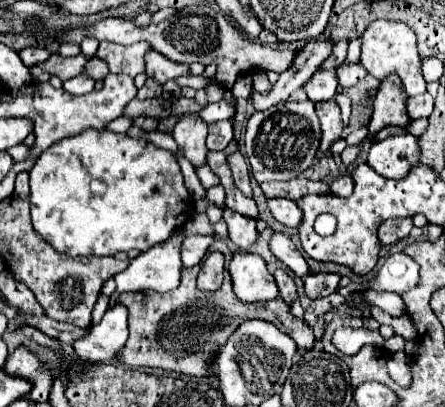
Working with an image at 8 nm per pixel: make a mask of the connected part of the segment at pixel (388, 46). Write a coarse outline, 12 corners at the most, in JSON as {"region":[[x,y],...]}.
{"region":[[396,20],[362,34],[360,64],[378,80],[398,72],[424,94],[416,34]]}

